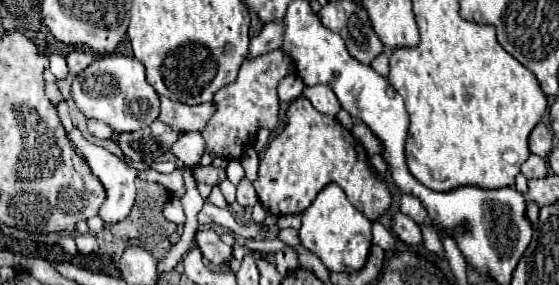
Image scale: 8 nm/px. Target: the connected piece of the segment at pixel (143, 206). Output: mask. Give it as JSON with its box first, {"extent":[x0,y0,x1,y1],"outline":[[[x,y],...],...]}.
{"extent":[111,178,177,244],"outline":[[[136,178],[135,206],[123,222],[117,222],[117,226],[111,226],[111,232],[117,238],[129,240],[137,238],[147,244],[157,244],[161,240],[167,240],[175,230],[177,224],[165,220],[163,206],[169,202],[169,192],[161,184],[151,184]]]}

